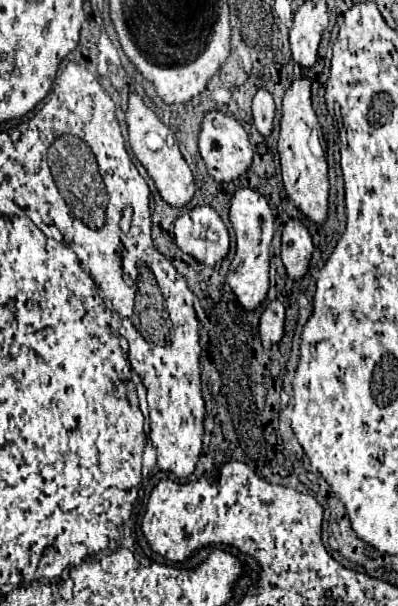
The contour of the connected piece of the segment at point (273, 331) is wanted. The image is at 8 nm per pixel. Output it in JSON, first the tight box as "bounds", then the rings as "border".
{"bounds":[260,301,284,349],"border":[[[272,301],[266,305],[260,319],[260,339],[264,349],[270,349],[274,343],[282,339],[284,333],[284,305],[280,301]]]}

